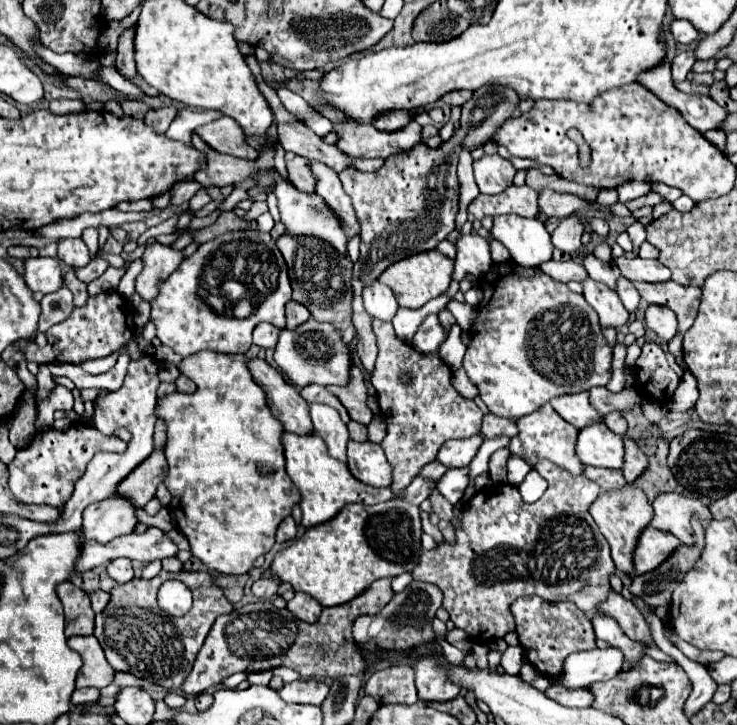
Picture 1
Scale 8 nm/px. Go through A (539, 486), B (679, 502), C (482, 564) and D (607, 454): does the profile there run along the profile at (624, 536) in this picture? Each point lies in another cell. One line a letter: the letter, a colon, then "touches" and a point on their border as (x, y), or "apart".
A: apart
B: touches (652, 512)
C: touches (600, 530)
D: apart

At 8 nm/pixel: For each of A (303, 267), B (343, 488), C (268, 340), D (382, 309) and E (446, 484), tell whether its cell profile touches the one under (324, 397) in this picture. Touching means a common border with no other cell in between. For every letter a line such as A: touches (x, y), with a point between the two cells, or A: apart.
A: apart
B: apart
C: apart
D: apart
E: apart

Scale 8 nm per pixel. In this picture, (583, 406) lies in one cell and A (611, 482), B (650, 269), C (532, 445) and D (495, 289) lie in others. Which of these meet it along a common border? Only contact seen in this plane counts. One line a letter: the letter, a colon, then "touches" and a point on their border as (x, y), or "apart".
A: apart
B: apart
C: touches (561, 417)
D: touches (568, 393)

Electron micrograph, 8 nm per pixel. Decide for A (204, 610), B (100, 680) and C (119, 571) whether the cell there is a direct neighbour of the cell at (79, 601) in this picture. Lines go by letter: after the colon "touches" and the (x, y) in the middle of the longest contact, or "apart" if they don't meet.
A: touches (93, 623)
B: touches (80, 635)
C: apart

